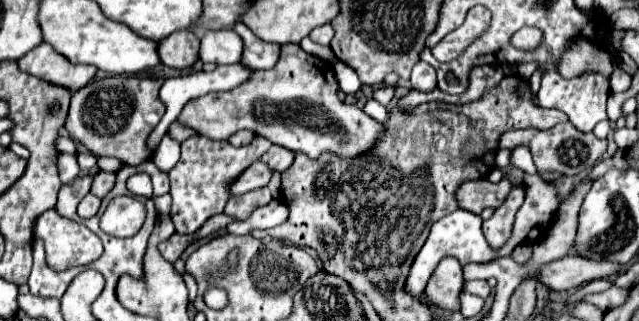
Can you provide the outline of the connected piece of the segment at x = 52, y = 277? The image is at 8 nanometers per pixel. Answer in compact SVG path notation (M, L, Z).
M34 242L32 244L33 265L28 280L30 292L37 296L54 297L60 299L68 288L70 282L70 274L80 274L84 272L82 266L54 274L44 260L44 244L42 242Z

